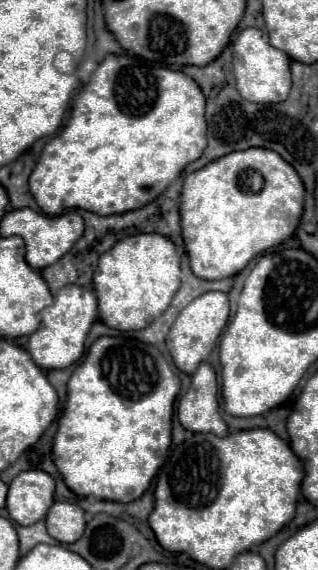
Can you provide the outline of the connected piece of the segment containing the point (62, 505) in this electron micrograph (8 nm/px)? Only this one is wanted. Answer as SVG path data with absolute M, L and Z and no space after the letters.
M55 501L55 504L47 512L47 530L49 534L63 542L73 544L83 536L85 530L85 512L68 501Z

